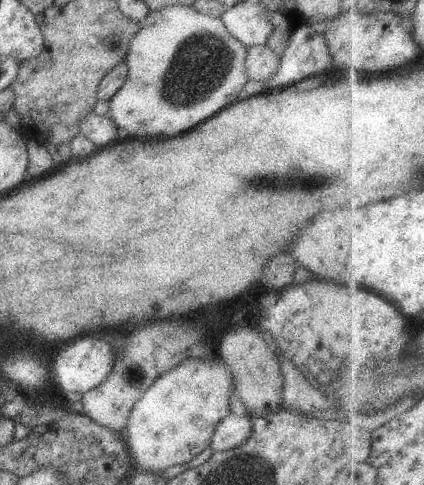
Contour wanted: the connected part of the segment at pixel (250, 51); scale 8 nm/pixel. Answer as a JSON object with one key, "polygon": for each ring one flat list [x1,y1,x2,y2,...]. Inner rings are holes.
{"polygon":[[266,45,247,48,246,76,250,81,266,81,278,72,280,56]]}

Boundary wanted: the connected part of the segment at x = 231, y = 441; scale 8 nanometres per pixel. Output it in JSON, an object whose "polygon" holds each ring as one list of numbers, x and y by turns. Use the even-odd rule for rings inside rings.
{"polygon":[[229,413,223,420,216,424,216,431,212,436,211,448,213,452,228,451,242,442,248,440,252,432,251,416,238,416,238,414]]}

